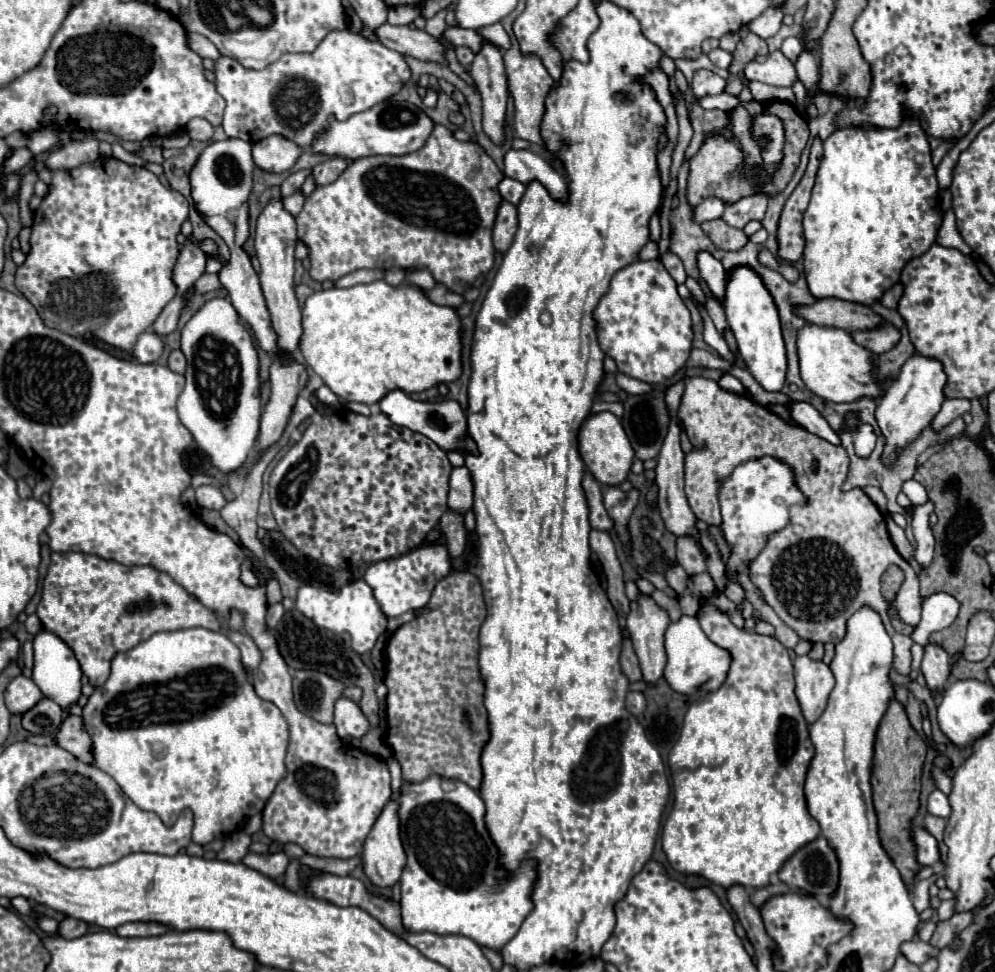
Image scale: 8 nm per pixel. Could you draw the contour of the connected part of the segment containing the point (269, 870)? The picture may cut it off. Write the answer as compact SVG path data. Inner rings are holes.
M248 853L244 857L244 865L260 871L266 877L280 879L288 867L288 857L286 853L268 853L268 855L258 855L258 853Z

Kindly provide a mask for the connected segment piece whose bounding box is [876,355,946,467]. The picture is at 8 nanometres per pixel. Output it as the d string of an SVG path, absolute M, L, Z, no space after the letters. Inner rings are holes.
M912 355L904 363L900 375L892 381L892 385L888 385L884 397L876 407L876 421L886 439L884 455L882 455L882 463L886 467L892 467L898 459L898 451L906 449L932 423L934 415L940 411L940 405L944 401L944 393L942 393L944 383L946 383L946 373L940 361L922 355Z

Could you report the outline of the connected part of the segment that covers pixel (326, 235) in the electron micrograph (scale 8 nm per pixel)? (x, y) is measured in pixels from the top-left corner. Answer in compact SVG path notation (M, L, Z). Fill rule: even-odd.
M436 125L426 145L408 155L370 155L352 161L346 171L330 185L316 187L306 199L304 209L296 217L298 239L310 251L310 275L316 281L338 281L340 277L358 269L428 269L434 279L454 293L466 293L480 281L494 265L492 225L500 203L496 191L502 171L484 153L484 149L470 141L458 141L454 133Z

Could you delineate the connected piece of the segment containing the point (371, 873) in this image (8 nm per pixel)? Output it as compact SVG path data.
M388 759L388 769L390 769L390 775L392 775L392 791L394 793L392 793L390 801L386 803L386 807L382 809L380 817L376 819L372 831L368 833L366 843L364 843L364 853L362 853L364 871L372 879L372 883L378 885L378 887L392 887L400 879L404 863L406 863L404 847L400 843L400 817L396 815L396 795L400 795L400 787L402 787L400 765L394 759Z

